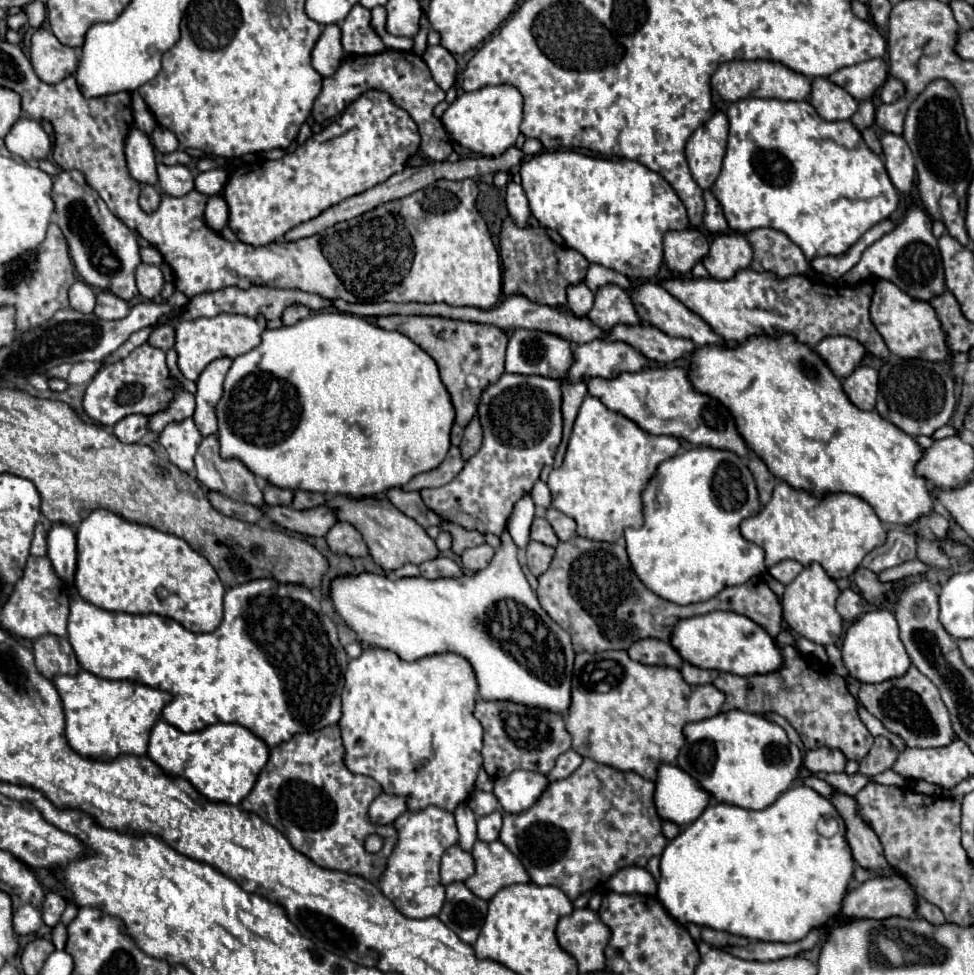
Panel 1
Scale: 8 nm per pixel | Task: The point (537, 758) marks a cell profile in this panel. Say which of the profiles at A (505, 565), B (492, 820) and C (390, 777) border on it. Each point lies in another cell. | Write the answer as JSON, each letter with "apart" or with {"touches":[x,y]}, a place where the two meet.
{"A":{"touches":[522,704]},"B":"apart","C":{"touches":[482,732]}}

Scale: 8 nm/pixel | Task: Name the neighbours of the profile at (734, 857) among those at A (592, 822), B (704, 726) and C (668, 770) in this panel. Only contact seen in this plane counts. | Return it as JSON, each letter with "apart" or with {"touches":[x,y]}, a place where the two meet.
{"A":{"touches":[663,848]},"B":{"touches":[754,809]},"C":{"touches":[699,815]}}

